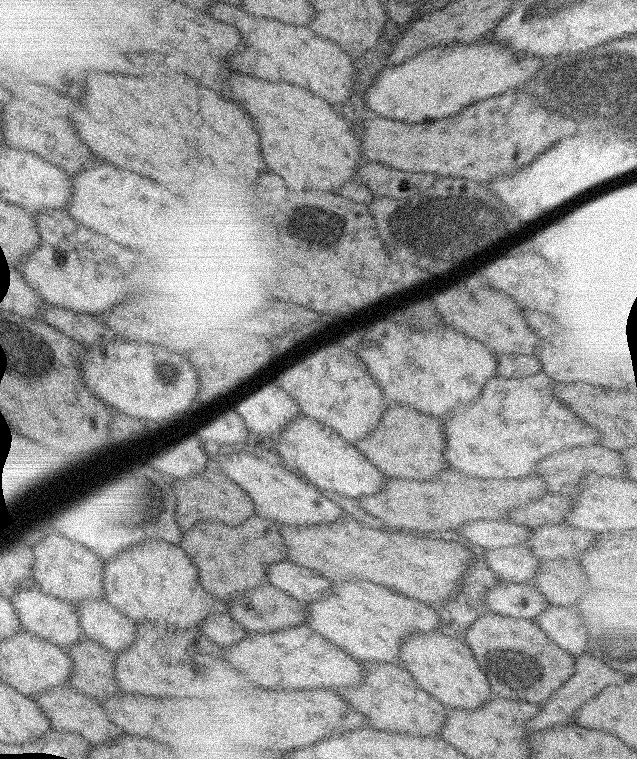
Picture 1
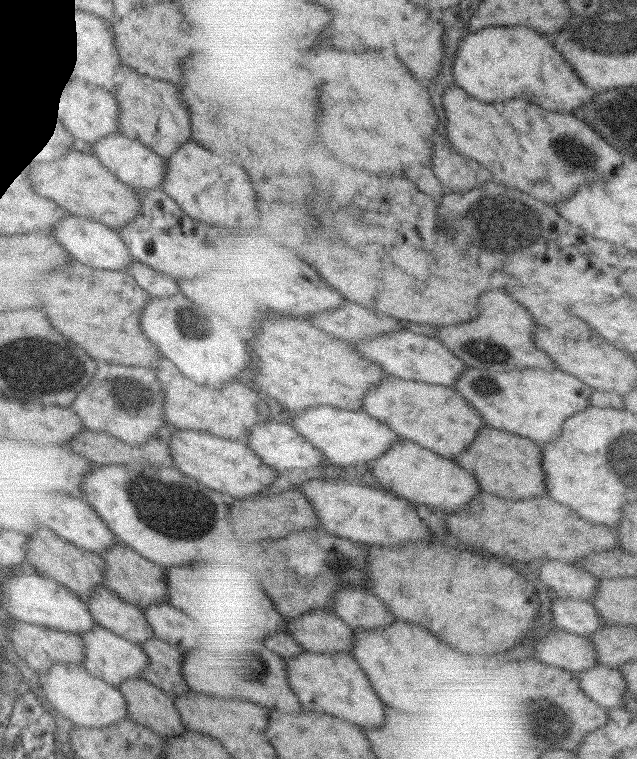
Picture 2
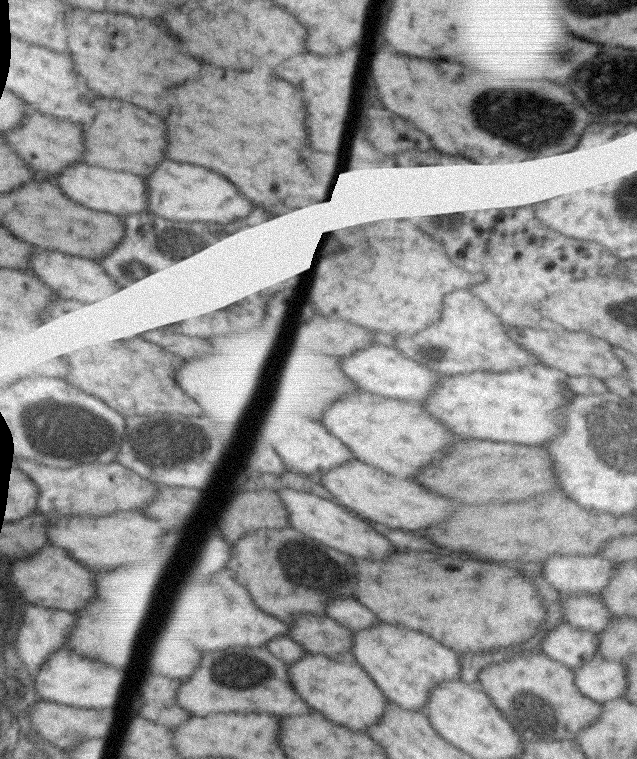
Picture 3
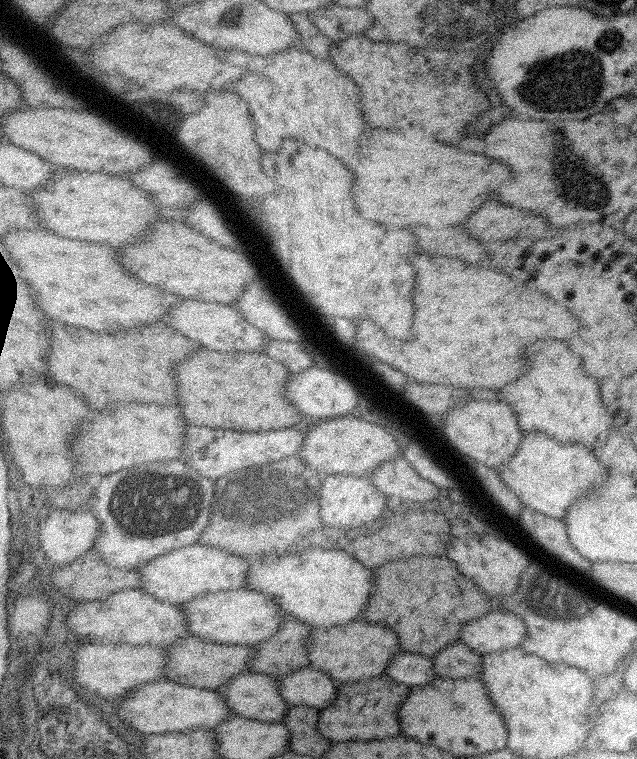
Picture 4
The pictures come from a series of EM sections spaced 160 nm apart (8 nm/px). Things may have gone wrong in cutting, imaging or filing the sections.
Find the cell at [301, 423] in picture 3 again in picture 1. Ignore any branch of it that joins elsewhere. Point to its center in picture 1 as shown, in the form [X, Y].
[264, 409]

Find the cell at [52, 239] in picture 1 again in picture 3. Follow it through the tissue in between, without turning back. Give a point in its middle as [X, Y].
[161, 255]

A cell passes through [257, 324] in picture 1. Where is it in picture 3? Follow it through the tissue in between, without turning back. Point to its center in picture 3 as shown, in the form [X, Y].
[331, 336]

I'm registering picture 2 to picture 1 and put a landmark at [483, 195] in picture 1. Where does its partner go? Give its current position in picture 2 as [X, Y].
[518, 192]

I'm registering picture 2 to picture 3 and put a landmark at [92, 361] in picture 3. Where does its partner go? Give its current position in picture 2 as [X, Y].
[106, 307]

